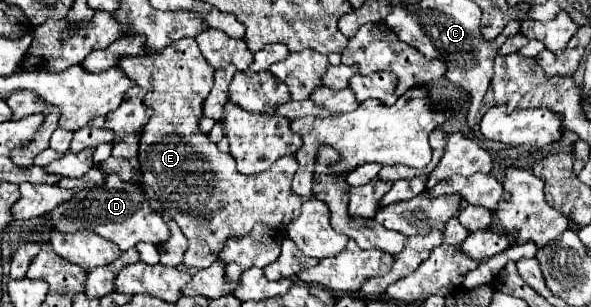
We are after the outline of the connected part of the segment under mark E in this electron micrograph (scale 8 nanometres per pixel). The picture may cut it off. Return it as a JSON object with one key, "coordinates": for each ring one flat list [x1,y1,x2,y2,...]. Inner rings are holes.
{"coordinates":[[181,38,163,48,163,52,123,56,117,66,135,80,137,86,147,90,145,106,151,108,153,114,143,126,141,140,139,133,129,134,113,146,113,157,137,156,143,182,155,192,159,206,179,224,189,240,189,248,183,256,187,268,211,266,229,236,245,236,257,222,269,224,271,228,283,228,299,216,301,198,291,190,293,176,299,168,295,156,277,160,263,174,245,176,237,172,233,156,219,152,199,130,203,100,213,86,215,70,203,58,195,38],[221,202,221,212,207,220,207,214,211,214]]}

